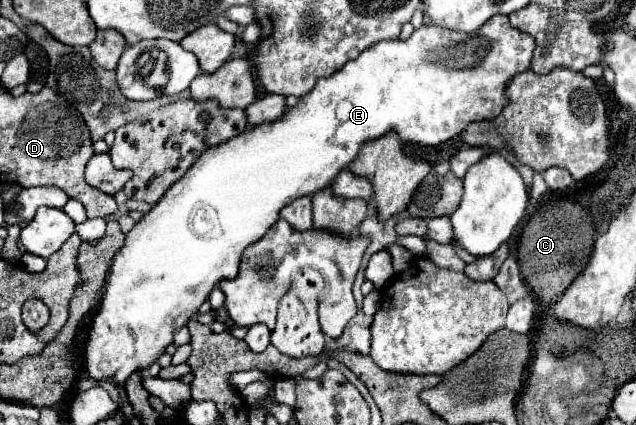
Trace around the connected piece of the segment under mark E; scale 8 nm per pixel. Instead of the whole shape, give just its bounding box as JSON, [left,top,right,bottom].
[84,16,534,386]

